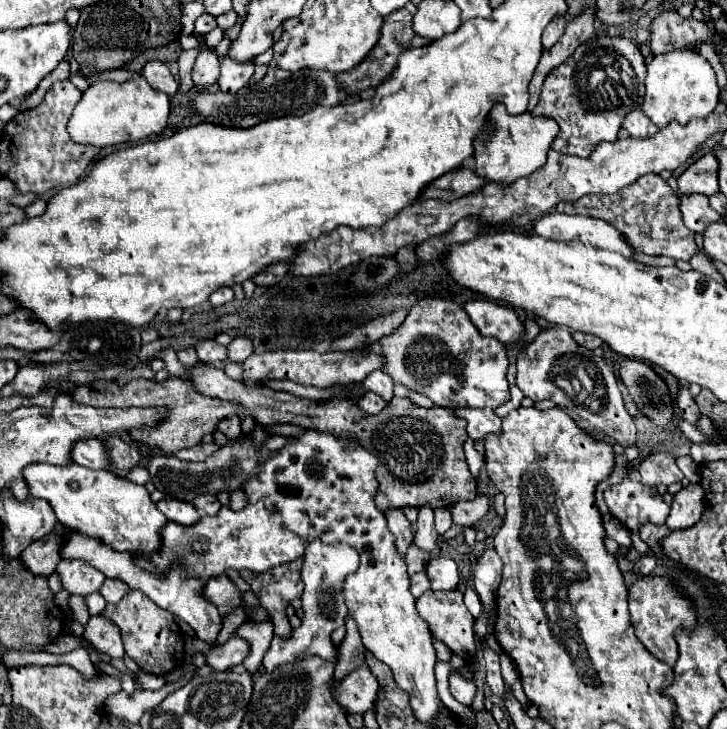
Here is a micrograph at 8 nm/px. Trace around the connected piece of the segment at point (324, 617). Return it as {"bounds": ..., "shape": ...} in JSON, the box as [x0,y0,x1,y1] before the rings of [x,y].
{"bounds":[258,540,358,672],"shape":[[[314,540],[306,546],[306,552],[302,556],[302,624],[294,628],[288,636],[274,636],[270,648],[266,650],[258,672],[274,672],[274,668],[280,668],[286,662],[304,660],[310,656],[320,656],[328,662],[336,662],[336,646],[330,640],[332,630],[344,624],[344,616],[348,614],[348,608],[344,604],[342,596],[342,584],[348,574],[358,570],[358,552],[350,548],[348,544],[322,544],[322,540]]]}

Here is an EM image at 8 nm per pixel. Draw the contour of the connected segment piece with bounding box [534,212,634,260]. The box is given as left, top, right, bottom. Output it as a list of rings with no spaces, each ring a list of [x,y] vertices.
[[[548,212],[544,214],[536,226],[534,232],[558,242],[582,242],[590,244],[594,248],[606,248],[622,252],[628,260],[634,256],[634,248],[622,240],[622,232],[616,228],[610,228],[604,220],[588,218],[588,216],[568,216],[560,212]]]

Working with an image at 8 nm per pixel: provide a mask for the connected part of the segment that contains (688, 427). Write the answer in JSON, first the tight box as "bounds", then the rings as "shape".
{"bounds":[678,420,707,443],"shape":[[[682,420],[679,422],[678,427],[684,435],[693,443],[702,443],[707,441],[705,435],[703,435],[694,425]]]}

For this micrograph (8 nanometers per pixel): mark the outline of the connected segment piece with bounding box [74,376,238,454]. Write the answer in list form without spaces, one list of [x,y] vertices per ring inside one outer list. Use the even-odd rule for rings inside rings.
[[[166,378],[164,382],[156,380],[130,380],[126,386],[118,386],[112,380],[98,380],[92,384],[78,386],[74,390],[74,400],[82,404],[94,404],[94,406],[114,406],[114,408],[130,408],[130,406],[168,406],[170,414],[156,430],[136,430],[132,432],[134,440],[140,440],[150,446],[158,446],[164,454],[174,454],[182,448],[196,446],[204,434],[210,434],[216,430],[216,424],[224,420],[226,416],[238,416],[238,406],[230,404],[226,400],[214,400],[212,396],[202,396],[200,392],[194,392],[194,386],[188,380],[182,378]]]

